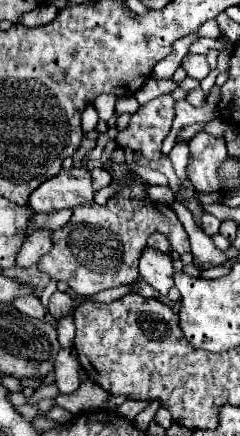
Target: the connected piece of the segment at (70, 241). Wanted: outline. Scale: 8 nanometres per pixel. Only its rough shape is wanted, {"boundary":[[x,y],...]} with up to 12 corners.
{"boundary":[[128,164],[76,206],[38,270],[76,294],[138,280],[150,234],[184,265],[188,234]]}

